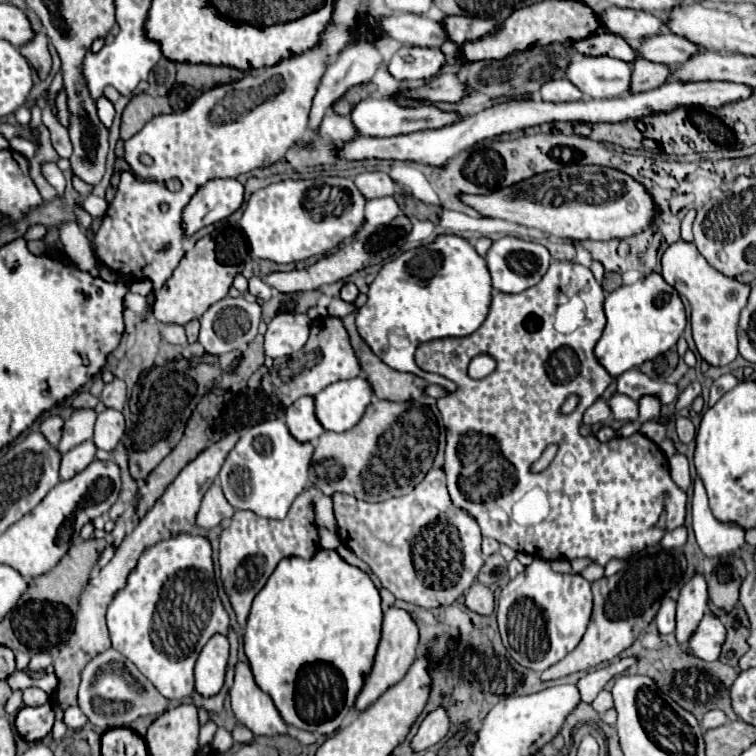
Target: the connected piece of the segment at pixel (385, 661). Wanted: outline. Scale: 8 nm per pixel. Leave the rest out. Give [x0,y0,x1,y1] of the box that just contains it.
[355,606,419,710]

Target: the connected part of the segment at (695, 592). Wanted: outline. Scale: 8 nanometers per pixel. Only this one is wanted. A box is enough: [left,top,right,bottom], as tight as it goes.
[675,574,707,644]

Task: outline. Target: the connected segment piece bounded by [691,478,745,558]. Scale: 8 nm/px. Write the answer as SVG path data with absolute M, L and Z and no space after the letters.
M697 478L693 486L693 530L703 554L713 558L739 550L745 544L745 530L733 522L717 520L709 508L703 482Z

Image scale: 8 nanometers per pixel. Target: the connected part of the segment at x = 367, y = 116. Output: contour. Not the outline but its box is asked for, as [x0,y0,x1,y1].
[351,98,459,136]

